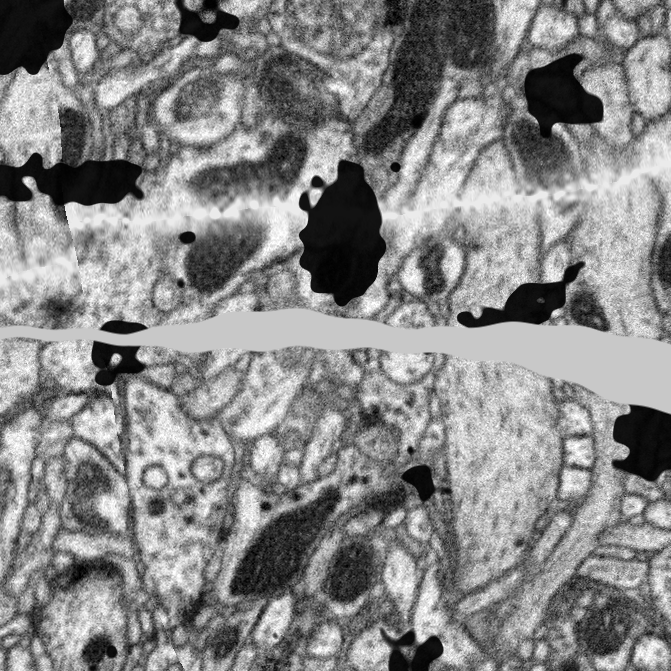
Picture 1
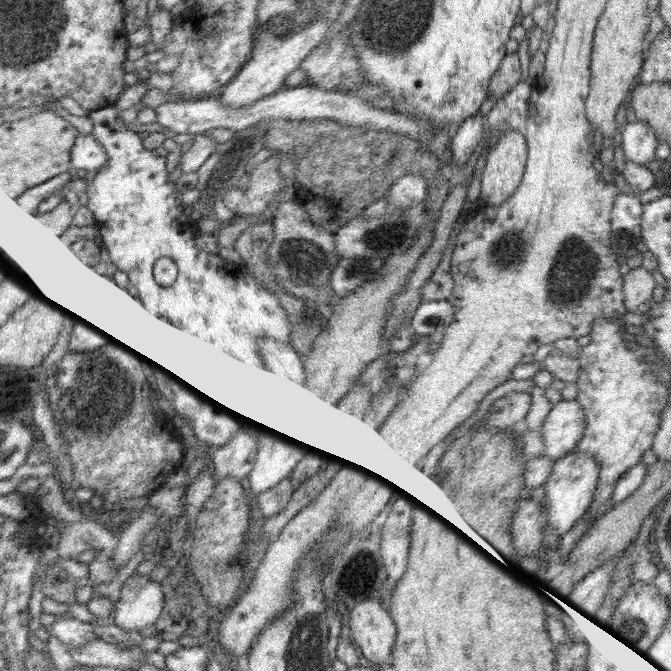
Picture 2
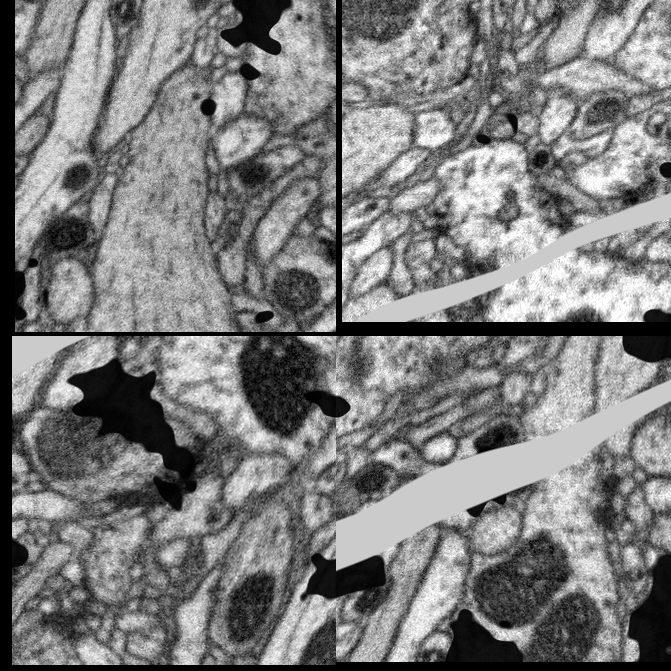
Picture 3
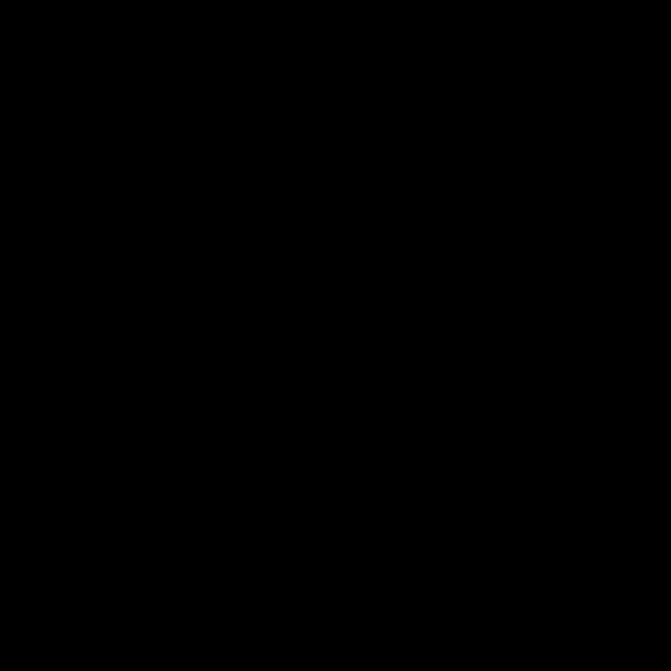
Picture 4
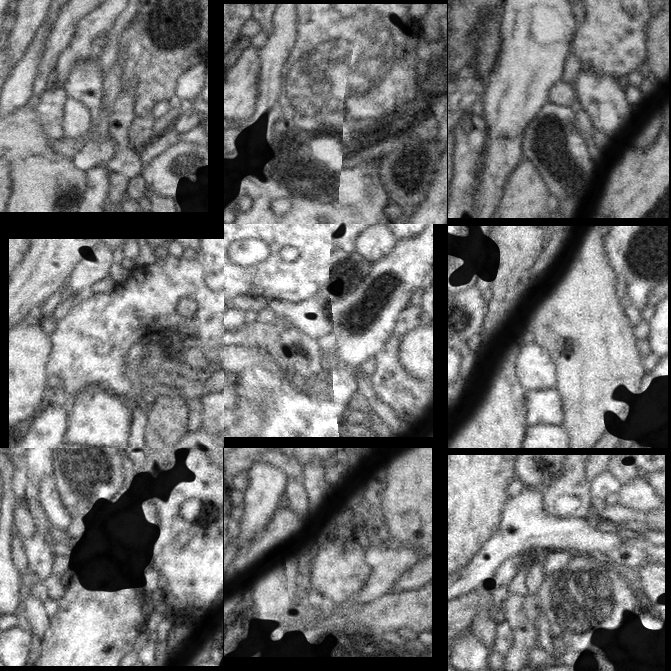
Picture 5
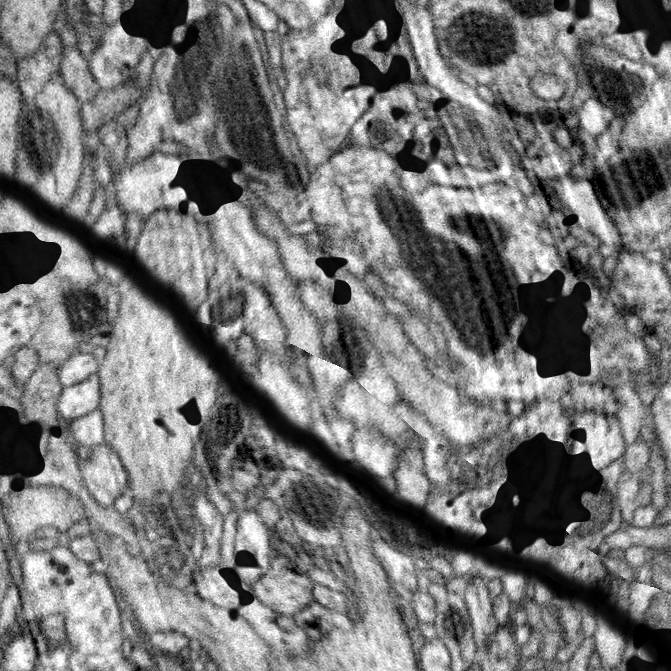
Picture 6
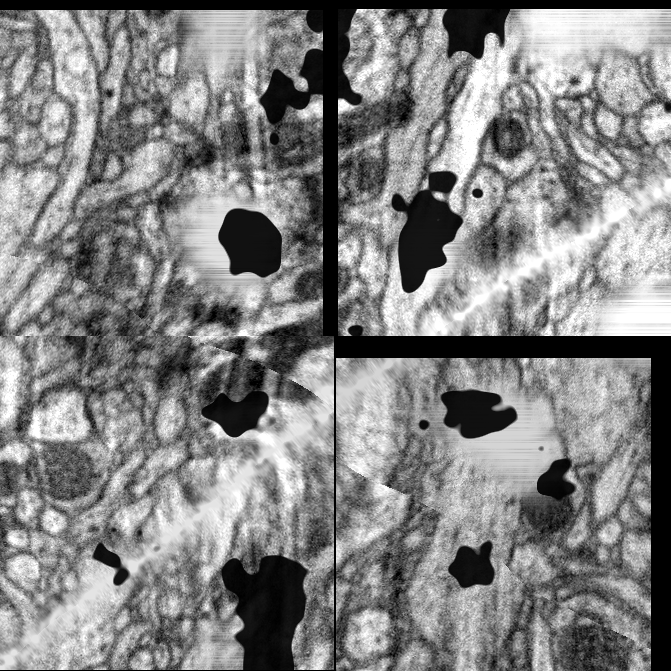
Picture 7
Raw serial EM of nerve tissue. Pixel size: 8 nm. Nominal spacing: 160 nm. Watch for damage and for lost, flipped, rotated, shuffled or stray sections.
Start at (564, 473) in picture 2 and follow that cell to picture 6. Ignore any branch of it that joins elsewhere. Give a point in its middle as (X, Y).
(80, 398)

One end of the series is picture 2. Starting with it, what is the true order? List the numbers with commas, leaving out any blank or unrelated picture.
2, 3, 7, 5, 1, 6

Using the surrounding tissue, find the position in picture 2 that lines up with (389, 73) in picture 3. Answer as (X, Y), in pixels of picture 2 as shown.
(34, 94)

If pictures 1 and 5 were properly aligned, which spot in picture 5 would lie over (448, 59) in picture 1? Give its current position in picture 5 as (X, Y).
(468, 78)

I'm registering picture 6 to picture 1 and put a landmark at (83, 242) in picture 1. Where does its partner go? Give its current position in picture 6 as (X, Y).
(619, 291)

